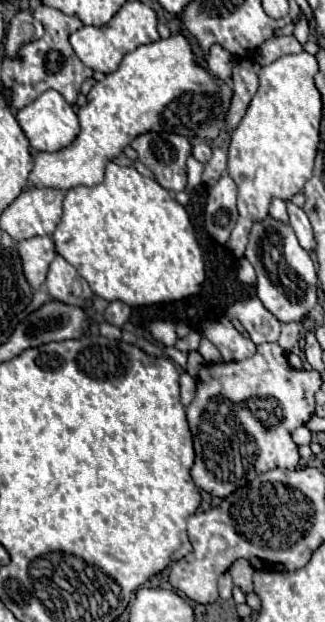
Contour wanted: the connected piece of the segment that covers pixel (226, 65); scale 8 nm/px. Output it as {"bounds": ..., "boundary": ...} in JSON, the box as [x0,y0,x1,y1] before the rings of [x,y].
{"bounds":[207,46,233,80],"boundary":[[[213,46],[209,60],[207,60],[207,68],[211,72],[211,76],[215,76],[217,80],[231,80],[231,68],[233,68],[233,56],[229,52],[225,52],[221,46]]]}

